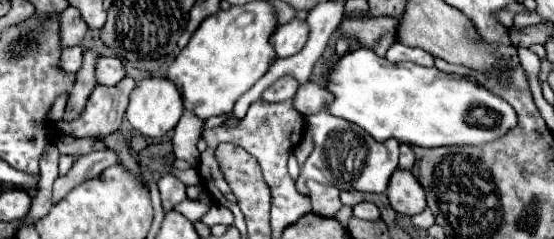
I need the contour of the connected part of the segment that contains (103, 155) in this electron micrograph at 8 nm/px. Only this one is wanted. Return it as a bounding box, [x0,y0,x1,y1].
[53,149,119,203]

